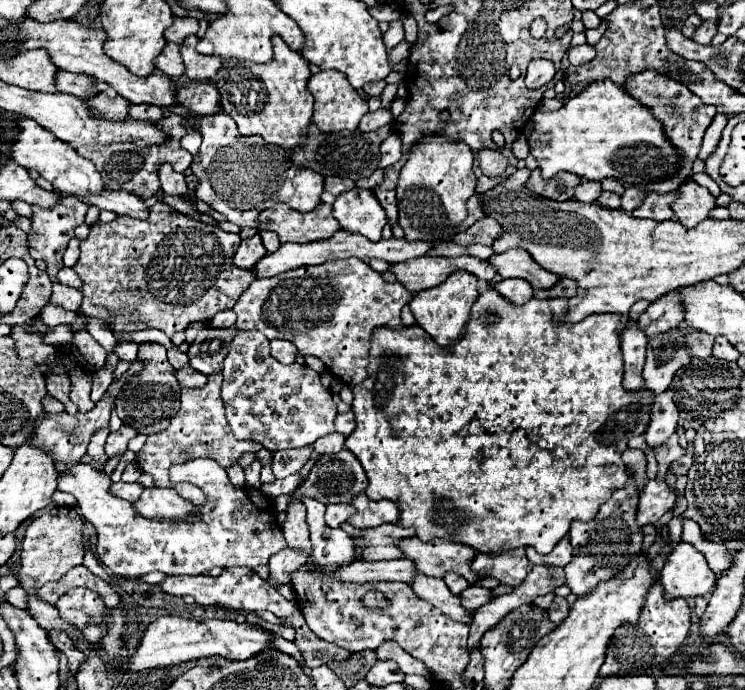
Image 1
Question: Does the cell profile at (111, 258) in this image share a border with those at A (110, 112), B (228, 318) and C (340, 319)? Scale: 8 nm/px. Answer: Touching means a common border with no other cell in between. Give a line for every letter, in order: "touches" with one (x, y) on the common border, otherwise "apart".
A: apart
B: touches (219, 311)
C: touches (243, 292)

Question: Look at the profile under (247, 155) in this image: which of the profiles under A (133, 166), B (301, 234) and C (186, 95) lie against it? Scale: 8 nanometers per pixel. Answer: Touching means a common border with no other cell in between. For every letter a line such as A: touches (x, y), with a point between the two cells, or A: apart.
A: touches (187, 125)
B: touches (293, 208)
C: touches (205, 115)

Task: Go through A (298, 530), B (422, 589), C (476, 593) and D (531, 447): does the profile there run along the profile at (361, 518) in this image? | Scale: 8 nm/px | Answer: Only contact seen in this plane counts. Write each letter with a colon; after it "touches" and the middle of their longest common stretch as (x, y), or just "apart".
A: apart
B: apart
C: apart
D: touches (387, 499)

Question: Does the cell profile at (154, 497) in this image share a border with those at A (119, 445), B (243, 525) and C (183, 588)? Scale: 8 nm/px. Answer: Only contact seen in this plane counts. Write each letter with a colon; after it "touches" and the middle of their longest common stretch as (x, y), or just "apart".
A: apart
B: touches (158, 519)
C: apart

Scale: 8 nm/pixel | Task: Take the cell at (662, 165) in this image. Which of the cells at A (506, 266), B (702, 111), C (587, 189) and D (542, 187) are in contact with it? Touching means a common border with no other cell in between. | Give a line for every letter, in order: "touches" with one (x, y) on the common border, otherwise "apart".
A: apart
B: touches (663, 133)
C: touches (592, 180)
D: touches (559, 172)

